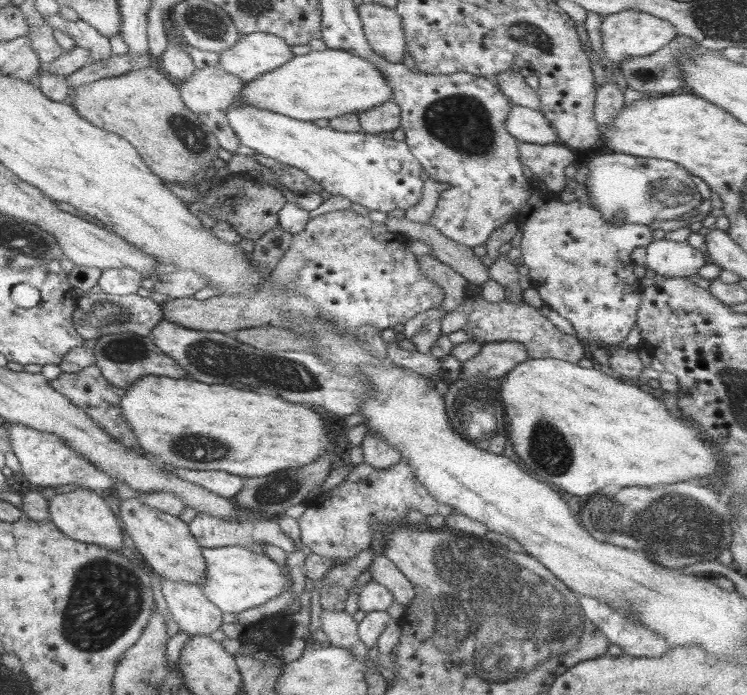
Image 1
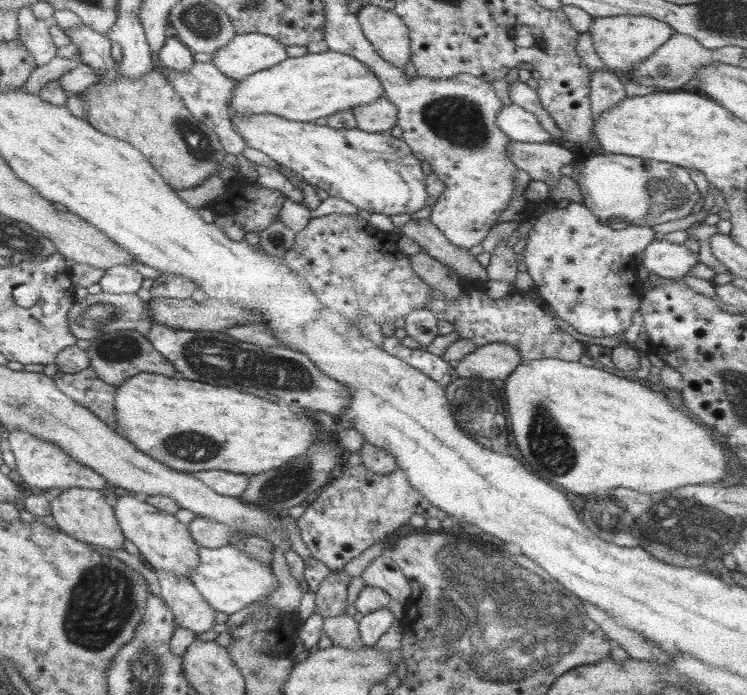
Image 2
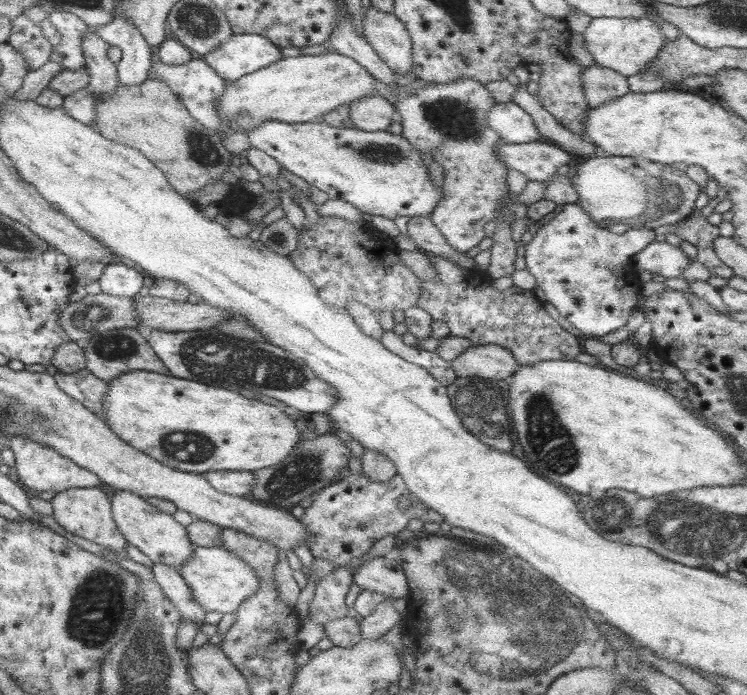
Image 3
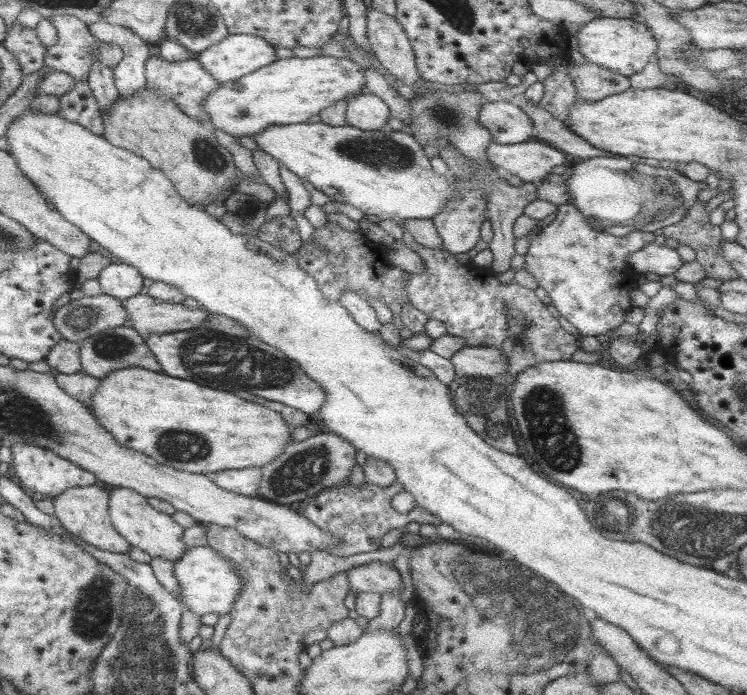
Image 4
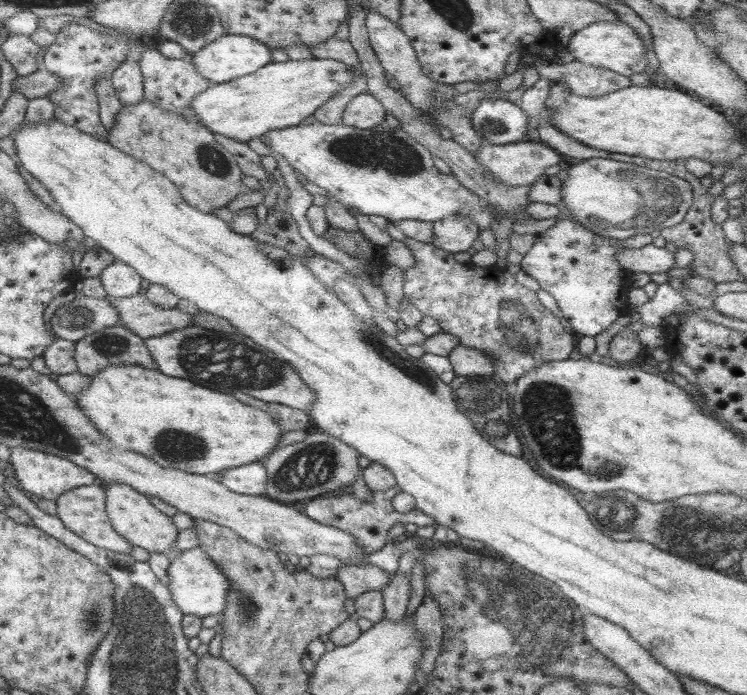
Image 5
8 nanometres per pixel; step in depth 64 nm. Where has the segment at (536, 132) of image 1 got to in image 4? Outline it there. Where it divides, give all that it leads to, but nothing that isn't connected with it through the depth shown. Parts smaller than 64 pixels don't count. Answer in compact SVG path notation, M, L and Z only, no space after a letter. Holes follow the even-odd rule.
M486 100L480 111L479 123L498 144L530 141L535 134L531 118L514 101Z

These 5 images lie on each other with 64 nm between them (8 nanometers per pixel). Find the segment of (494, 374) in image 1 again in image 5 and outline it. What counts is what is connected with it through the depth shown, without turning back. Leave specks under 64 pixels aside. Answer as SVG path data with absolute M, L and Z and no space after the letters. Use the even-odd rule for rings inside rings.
M456 345L447 358L458 376L493 376L495 374L495 364L492 358L469 346Z

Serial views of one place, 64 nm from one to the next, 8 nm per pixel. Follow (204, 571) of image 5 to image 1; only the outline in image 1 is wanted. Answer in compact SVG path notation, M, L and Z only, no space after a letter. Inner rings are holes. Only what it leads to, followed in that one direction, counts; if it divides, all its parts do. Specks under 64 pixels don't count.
M243 546L201 547L201 551L206 568L205 577L198 586L223 613L240 614L249 608L261 607L289 586L291 572L288 564L279 565L262 551Z

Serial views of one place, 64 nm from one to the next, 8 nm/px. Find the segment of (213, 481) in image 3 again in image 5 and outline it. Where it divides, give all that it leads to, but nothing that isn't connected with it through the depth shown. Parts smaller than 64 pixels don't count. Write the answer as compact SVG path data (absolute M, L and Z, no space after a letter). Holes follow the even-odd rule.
M259 462L226 469L220 477L216 473L208 477L221 482L232 492L258 496L265 494L268 473L266 467Z

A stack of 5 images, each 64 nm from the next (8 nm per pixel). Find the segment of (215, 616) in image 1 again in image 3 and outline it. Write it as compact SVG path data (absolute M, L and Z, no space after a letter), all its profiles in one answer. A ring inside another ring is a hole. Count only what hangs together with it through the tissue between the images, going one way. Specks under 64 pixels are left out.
M156 562L152 565L156 582L163 593L173 602L179 610L181 618L192 620L199 629L205 624L206 611L193 597L192 589L186 584L184 577L173 566L166 566Z

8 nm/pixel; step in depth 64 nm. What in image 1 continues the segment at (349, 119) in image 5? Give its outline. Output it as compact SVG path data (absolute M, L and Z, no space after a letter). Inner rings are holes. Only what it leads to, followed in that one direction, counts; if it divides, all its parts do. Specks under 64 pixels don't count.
M392 100L373 106L368 110L361 110L357 117L361 130L366 133L380 132L390 135L393 130L401 126L400 107Z

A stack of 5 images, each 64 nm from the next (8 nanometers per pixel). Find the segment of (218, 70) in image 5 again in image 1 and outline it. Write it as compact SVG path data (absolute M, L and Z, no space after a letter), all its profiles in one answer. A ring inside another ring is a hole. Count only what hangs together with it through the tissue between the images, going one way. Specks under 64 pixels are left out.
M264 31L243 34L238 42L220 52L219 67L245 83L272 72L294 58L290 45L282 38Z

